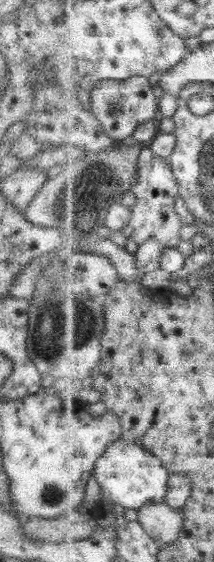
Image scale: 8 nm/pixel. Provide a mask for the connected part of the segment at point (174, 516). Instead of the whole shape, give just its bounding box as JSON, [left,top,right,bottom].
[137,501,184,545]

